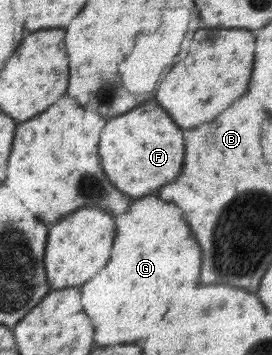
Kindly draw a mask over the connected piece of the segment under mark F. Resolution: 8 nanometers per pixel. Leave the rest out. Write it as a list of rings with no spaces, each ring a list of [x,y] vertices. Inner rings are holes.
[[[148,101],[108,123],[100,141],[100,157],[112,183],[116,183],[124,195],[138,199],[176,181],[184,169],[184,143],[184,131],[172,123],[170,113],[158,101]]]

